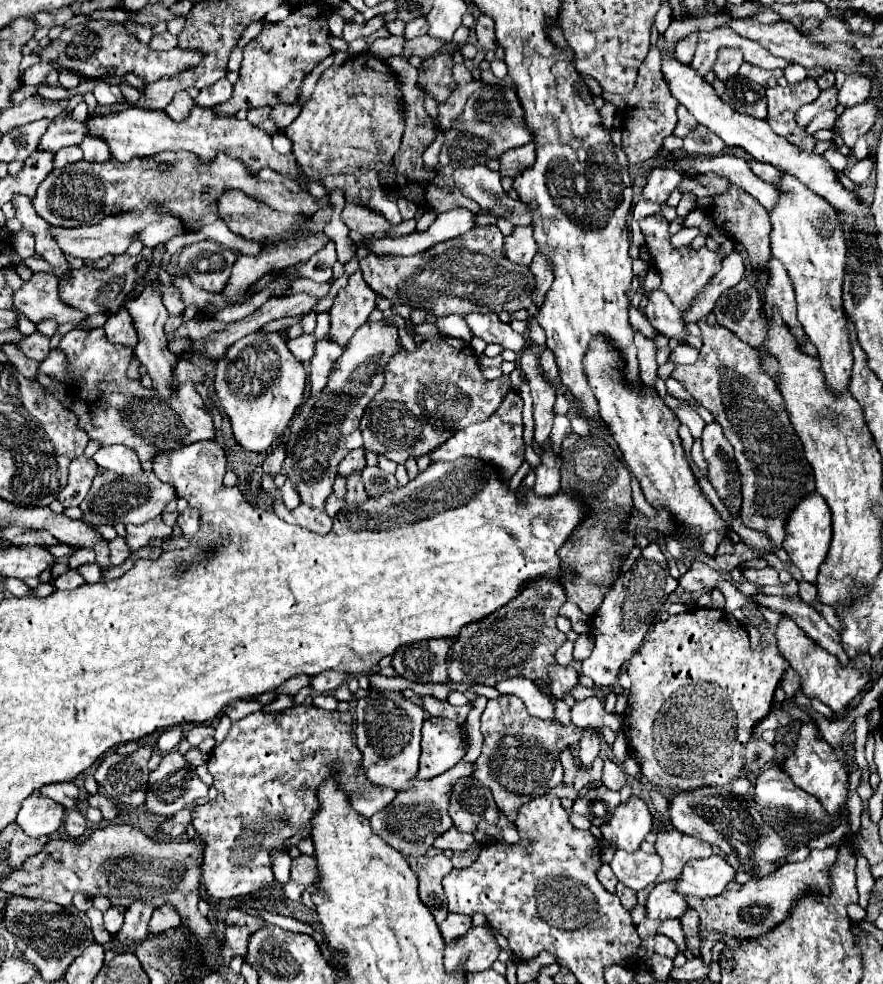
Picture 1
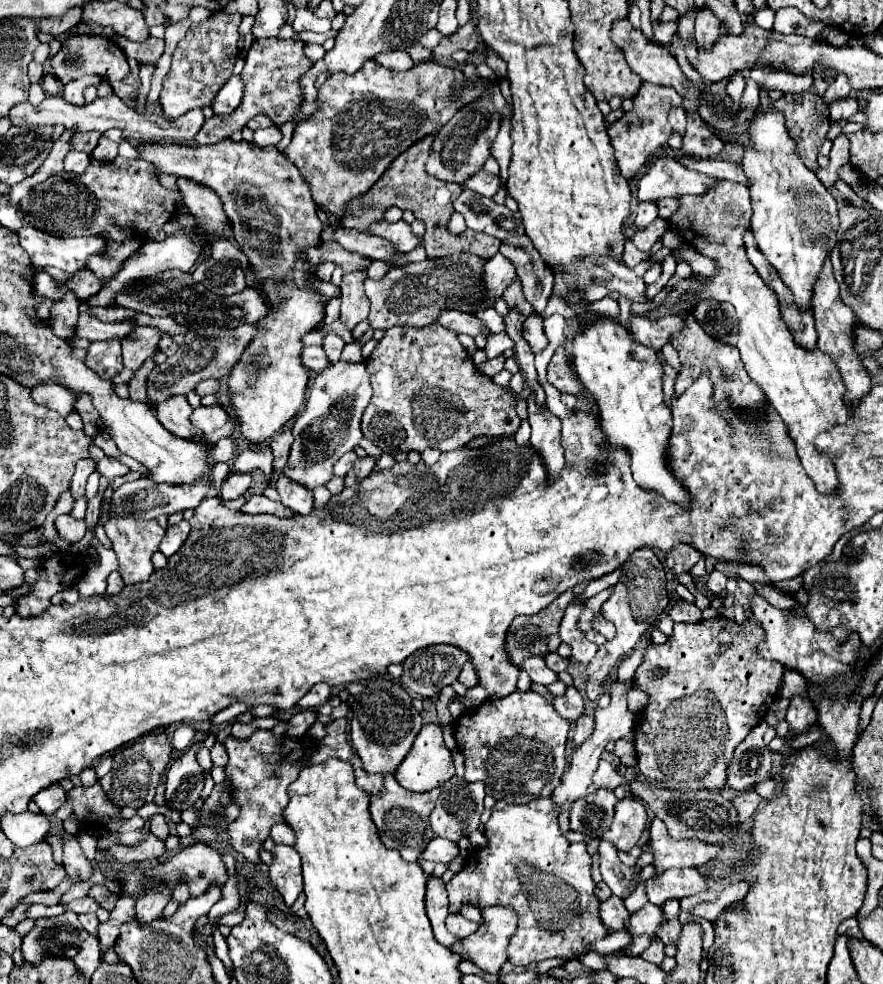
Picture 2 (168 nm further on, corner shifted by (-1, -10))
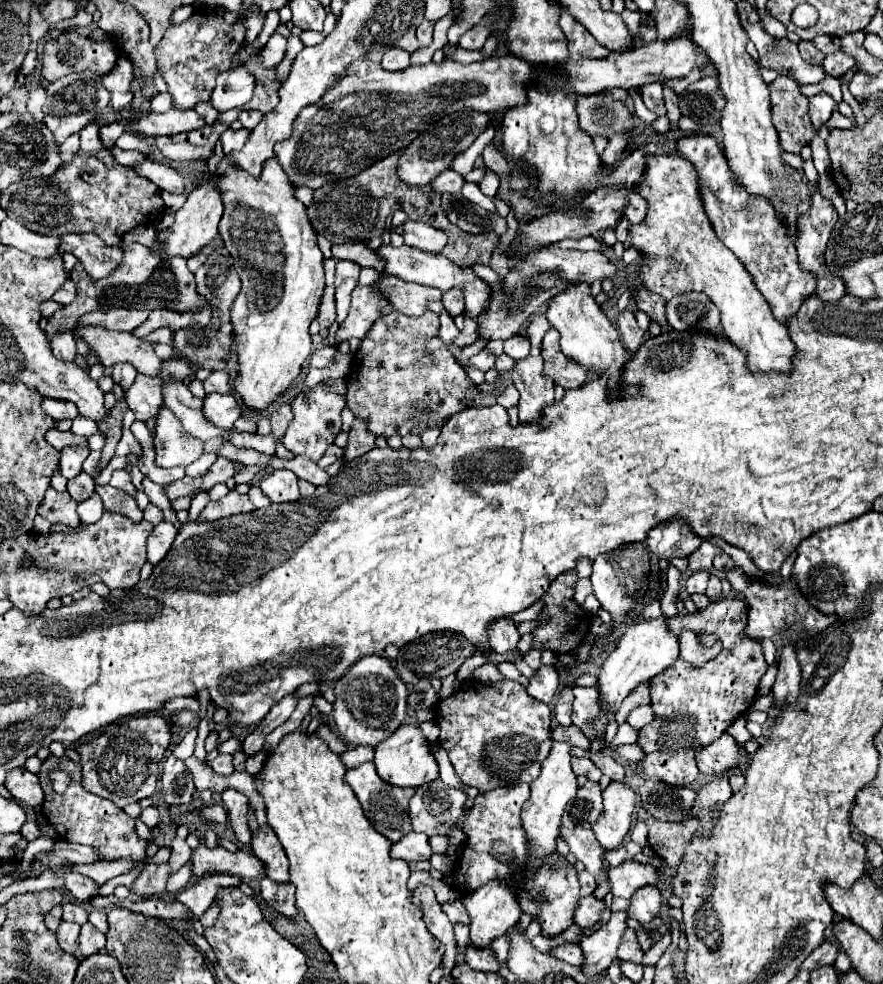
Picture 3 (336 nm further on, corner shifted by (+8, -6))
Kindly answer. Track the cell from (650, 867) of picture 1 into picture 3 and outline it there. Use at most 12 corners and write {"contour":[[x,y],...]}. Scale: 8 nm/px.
{"contour":[[568,830],[560,838],[596,878],[604,876],[604,848],[592,830]]}

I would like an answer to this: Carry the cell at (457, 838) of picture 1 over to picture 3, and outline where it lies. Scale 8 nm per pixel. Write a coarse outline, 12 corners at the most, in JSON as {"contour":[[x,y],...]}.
{"contour":[[408,832],[392,844],[390,856],[406,862],[428,860],[426,834]]}

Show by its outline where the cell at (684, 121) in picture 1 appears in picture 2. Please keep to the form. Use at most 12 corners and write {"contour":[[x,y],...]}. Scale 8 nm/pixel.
{"contour":[[681,106],[671,110],[669,124],[679,136],[685,130],[687,116]]}

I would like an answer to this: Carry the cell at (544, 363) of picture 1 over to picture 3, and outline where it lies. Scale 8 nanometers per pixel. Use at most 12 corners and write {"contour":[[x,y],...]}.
{"contour":[[550,328],[542,342],[544,374],[564,390],[586,382],[588,370],[566,358],[560,334]]}

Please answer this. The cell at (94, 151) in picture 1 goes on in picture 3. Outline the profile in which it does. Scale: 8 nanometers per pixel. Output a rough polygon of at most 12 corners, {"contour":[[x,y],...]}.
{"contour":[[120,122],[100,126],[104,146],[112,148],[116,140],[126,132]]}

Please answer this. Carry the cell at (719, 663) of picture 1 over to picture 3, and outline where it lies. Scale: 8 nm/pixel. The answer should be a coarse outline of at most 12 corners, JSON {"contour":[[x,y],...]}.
{"contour":[[724,596],[668,620],[720,634],[702,668],[652,678],[656,718],[638,768],[670,786],[698,776],[696,750],[752,706],[768,664]]}

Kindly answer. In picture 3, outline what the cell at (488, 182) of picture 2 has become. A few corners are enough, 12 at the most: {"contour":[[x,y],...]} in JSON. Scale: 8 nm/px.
{"contour":[[452,170],[430,182],[438,194],[460,194],[462,176]]}

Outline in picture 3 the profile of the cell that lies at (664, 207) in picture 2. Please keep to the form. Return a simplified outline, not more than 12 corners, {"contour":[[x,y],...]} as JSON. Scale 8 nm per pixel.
{"contour":[[630,192],[630,204],[622,216],[630,224],[642,222],[646,214],[646,200]]}

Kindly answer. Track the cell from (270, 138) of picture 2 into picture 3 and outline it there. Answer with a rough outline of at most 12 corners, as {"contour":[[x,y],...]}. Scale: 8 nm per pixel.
{"contour":[[246,128],[226,130],[220,136],[224,154],[242,150],[246,144]]}

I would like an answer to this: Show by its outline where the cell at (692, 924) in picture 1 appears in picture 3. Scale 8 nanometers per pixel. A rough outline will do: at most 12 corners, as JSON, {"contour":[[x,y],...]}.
{"contour":[[642,886],[630,898],[628,916],[650,922],[660,910],[656,886]]}

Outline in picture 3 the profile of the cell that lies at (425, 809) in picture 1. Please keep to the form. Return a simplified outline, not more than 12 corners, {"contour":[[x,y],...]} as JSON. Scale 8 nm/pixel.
{"contour":[[372,762],[346,770],[366,818],[390,842],[412,830],[408,800]]}

